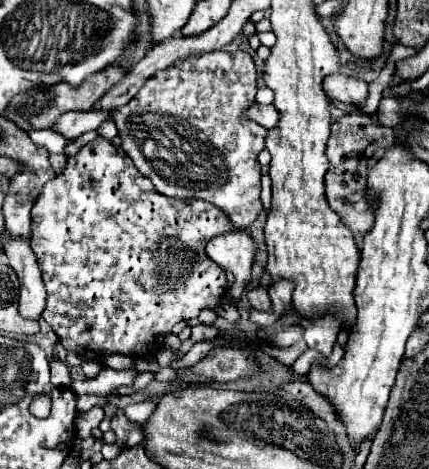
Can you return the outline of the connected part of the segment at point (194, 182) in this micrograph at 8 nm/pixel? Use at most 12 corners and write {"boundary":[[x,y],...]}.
{"boundary":[[243,51],[155,73],[113,111],[167,197],[263,211],[267,129]]}

